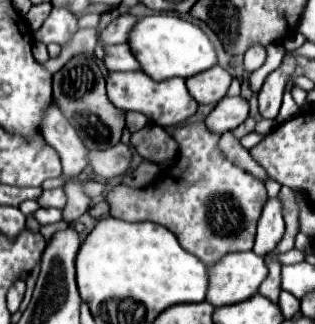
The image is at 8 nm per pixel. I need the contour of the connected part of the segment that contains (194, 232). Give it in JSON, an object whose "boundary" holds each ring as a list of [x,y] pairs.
{"boundary":[[[205,121],[197,123],[185,123],[173,129],[173,139],[179,145],[177,159],[165,169],[165,175],[173,183],[151,183],[143,189],[131,189],[125,185],[117,185],[107,193],[107,203],[111,209],[111,215],[121,221],[153,221],[169,231],[173,231],[185,251],[201,259],[205,265],[215,265],[225,255],[235,251],[249,251],[255,243],[255,231],[257,221],[261,215],[261,209],[267,199],[267,191],[261,179],[253,177],[251,173],[237,167],[233,161],[225,157],[225,153],[219,149],[221,135],[207,129]]]}

